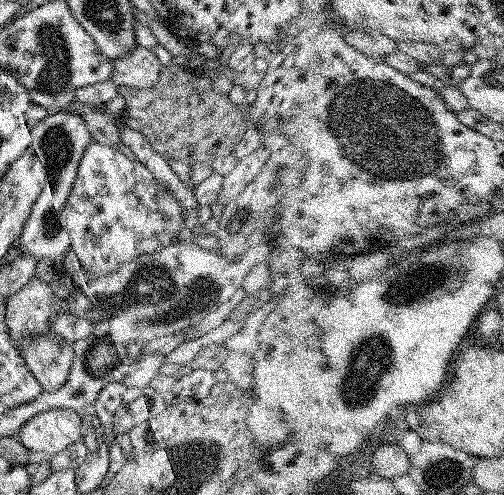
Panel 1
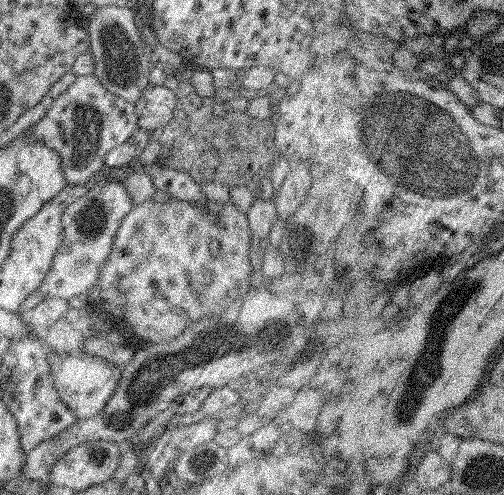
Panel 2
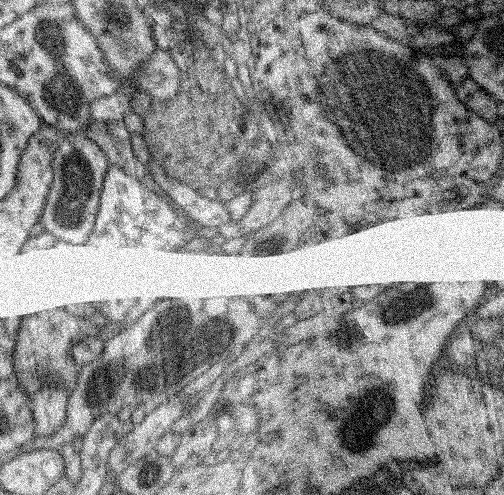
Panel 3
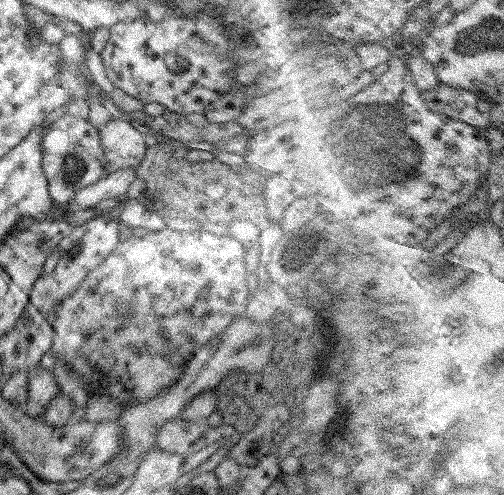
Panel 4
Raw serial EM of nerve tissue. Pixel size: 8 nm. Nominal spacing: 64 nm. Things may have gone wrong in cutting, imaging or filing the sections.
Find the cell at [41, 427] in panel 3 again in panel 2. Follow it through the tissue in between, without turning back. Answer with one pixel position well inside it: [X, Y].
[85, 382]

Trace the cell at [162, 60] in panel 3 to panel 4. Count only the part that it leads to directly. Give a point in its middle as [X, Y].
[123, 145]

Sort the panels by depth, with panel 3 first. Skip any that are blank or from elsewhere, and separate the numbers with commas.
3, 1, 2, 4

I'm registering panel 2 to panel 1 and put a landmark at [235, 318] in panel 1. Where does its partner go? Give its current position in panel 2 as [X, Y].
[304, 360]

